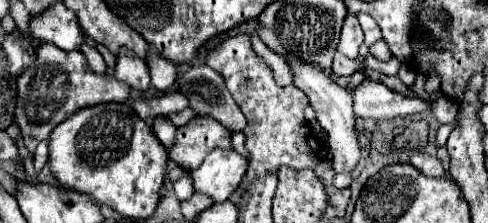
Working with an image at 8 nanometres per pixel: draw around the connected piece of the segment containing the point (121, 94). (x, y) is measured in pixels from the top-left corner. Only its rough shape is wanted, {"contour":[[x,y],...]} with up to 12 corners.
{"contour":[[42,43],[18,77],[16,123],[34,151],[80,107],[126,101],[82,51]]}

